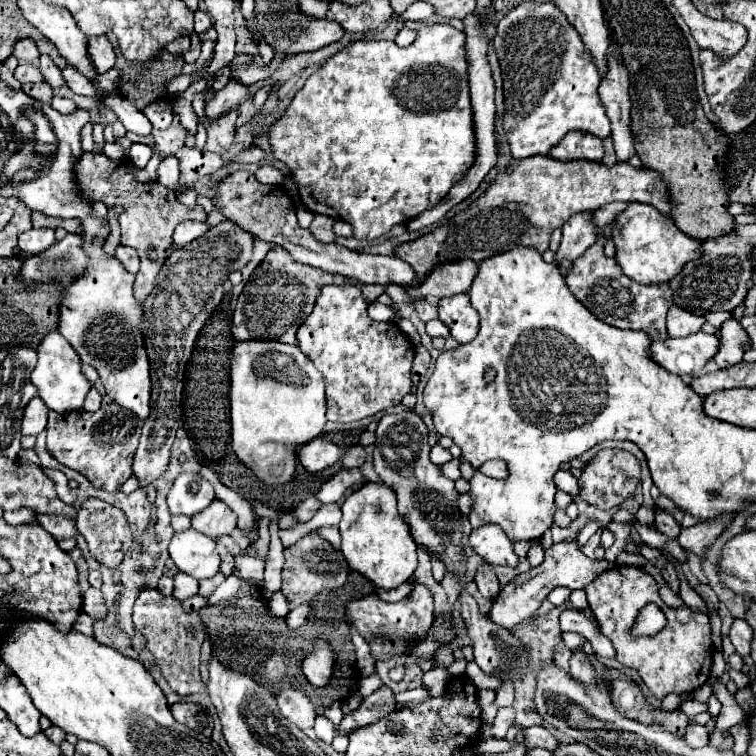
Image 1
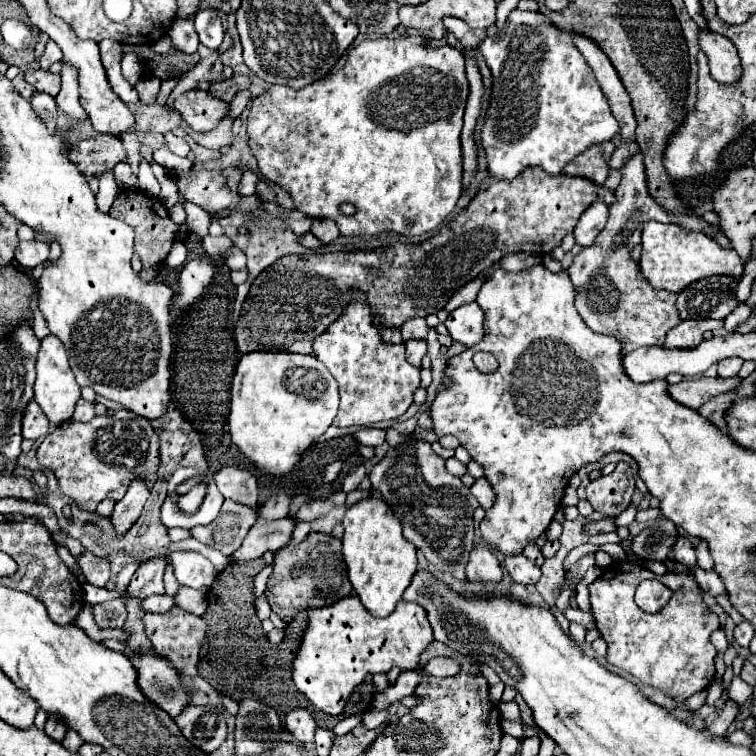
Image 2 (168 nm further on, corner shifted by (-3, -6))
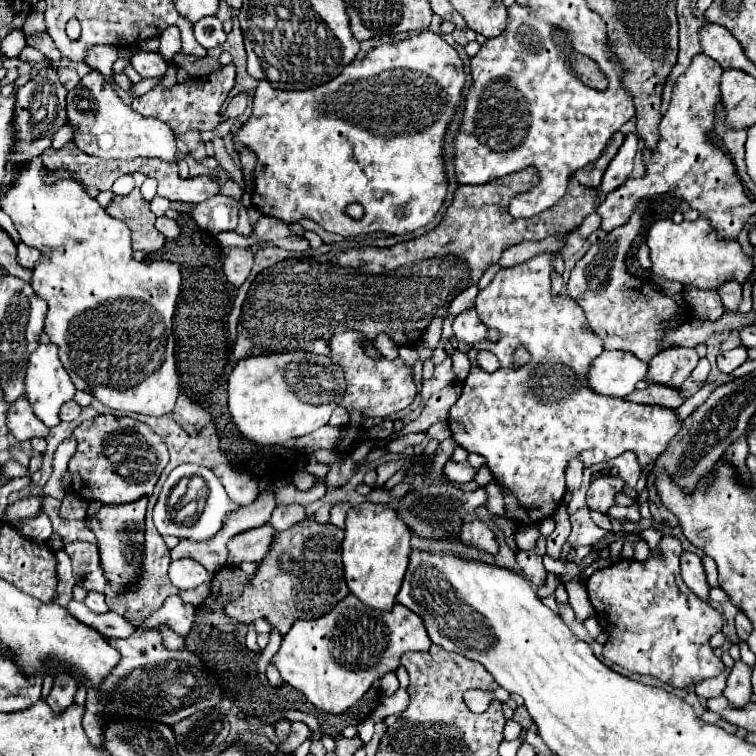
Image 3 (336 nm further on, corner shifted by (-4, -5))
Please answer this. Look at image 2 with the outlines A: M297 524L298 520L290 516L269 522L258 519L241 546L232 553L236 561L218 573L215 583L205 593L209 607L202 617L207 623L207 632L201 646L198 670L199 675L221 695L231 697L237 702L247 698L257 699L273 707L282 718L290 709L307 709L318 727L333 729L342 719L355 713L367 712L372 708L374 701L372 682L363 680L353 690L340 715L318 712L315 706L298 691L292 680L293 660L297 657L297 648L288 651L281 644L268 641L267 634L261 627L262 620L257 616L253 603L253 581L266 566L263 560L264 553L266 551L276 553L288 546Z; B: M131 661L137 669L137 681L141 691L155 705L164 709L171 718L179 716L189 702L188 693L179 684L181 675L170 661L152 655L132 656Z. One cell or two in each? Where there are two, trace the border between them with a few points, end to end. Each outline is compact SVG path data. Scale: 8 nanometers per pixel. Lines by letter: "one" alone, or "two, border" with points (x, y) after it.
A: two, border (262, 557), (258, 556), (244, 561), (236, 560)
B: one

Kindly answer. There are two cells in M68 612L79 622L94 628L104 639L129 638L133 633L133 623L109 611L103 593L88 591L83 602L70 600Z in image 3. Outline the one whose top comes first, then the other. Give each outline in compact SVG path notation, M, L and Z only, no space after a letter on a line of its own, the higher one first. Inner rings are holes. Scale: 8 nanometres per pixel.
M88 591L83 604L86 604L88 609L92 610L92 612L96 614L106 613L109 611L109 607L105 601L105 596L103 593Z
M70 600L67 606L68 612L77 618L79 622L94 628L104 639L129 638L133 633L133 623L125 620L114 612L96 614L88 609L83 602Z

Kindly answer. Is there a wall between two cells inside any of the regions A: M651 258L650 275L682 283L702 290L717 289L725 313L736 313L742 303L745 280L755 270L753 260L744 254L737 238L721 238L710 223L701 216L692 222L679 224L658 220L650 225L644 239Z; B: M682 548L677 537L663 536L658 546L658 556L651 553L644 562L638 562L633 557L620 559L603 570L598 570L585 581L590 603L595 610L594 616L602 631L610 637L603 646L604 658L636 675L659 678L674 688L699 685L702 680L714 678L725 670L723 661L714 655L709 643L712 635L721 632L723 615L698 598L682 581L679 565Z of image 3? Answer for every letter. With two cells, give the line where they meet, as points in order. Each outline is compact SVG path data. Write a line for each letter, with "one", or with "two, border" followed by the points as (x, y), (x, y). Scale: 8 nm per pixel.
A: two, border (741, 286), (736, 280), (725, 280), (717, 289)
B: one

